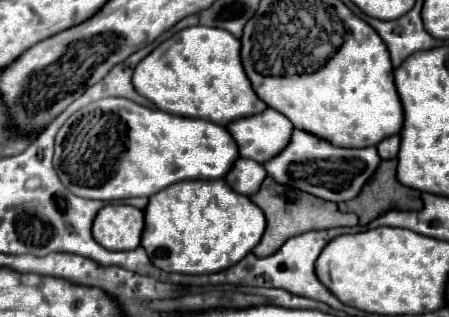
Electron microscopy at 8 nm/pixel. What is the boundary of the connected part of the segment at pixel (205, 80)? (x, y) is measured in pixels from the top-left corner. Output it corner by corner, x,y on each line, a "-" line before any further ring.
207,26
185,28
161,42
137,64
133,86
163,112
185,118
203,118
219,126
227,126
239,118
267,110
267,104
247,82
239,50
241,42
233,34
227,34
227,30

